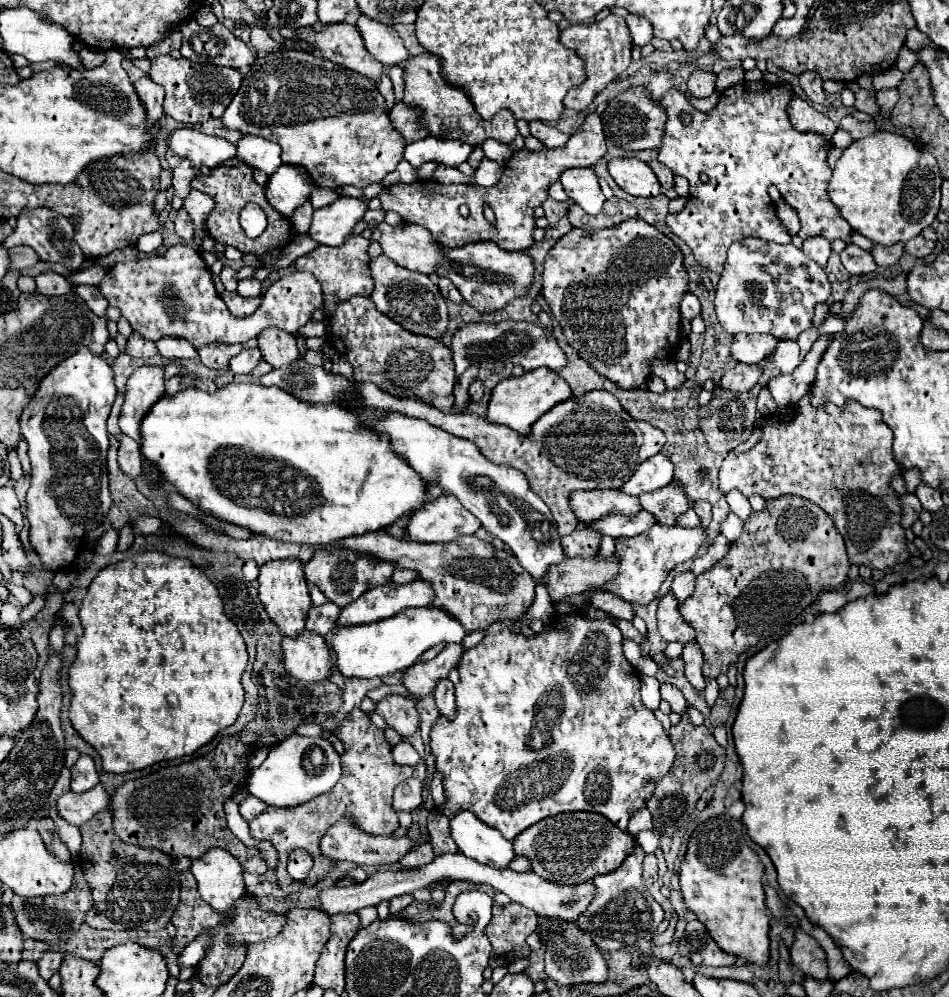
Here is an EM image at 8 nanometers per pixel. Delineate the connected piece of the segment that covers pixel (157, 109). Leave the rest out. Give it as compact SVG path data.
M148 76L136 80L134 88L136 88L136 94L138 94L144 110L146 110L146 122L148 122L148 126L152 126L164 114L164 110L162 110L164 90L162 90L162 86L152 84L152 80Z

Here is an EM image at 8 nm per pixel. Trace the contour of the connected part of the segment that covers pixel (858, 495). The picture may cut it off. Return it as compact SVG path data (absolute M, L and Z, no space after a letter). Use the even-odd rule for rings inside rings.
M806 394L796 404L796 416L786 422L768 420L762 424L762 440L746 454L728 452L720 470L720 490L728 494L730 490L740 490L746 498L758 494L766 500L780 498L784 494L794 494L818 504L842 534L848 550L850 564L886 570L888 566L906 562L910 558L906 550L904 530L900 526L900 500L890 488L890 480L900 472L892 458L892 430L884 424L882 414L874 408L864 408L858 402L848 402L842 412L838 406L810 406L810 394Z

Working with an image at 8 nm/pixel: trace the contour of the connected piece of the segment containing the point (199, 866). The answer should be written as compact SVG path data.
M208 850L198 860L192 860L192 874L198 882L198 892L214 910L228 910L244 894L242 868L226 850Z

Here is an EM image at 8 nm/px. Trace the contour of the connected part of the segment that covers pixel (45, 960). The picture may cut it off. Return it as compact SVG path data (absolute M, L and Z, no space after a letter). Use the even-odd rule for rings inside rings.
M46 952L42 954L40 962L38 962L38 968L40 968L40 974L44 978L52 978L62 966L62 954L60 952Z

